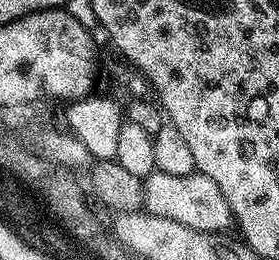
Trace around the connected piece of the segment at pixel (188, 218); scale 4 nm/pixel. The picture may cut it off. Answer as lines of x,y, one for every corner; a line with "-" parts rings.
158,170
148,173
143,180
142,210
149,215
169,217
169,221
178,221
180,225
189,225
189,229
202,231
218,231
220,233
232,226
233,216
229,209
229,201
217,189
214,181
209,181
199,171
192,171
190,175
177,176

